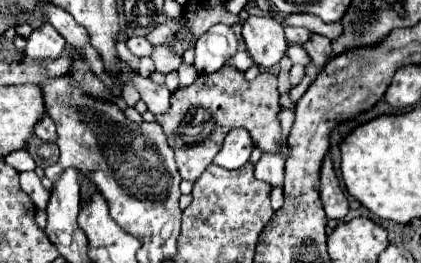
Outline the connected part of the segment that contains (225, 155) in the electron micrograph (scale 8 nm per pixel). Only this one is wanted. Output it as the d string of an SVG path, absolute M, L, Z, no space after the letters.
M236 128L226 136L222 150L214 158L214 164L228 168L228 170L244 166L250 160L252 150L254 150L254 146L252 146L252 138L250 138L248 130Z

